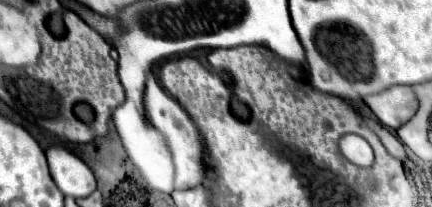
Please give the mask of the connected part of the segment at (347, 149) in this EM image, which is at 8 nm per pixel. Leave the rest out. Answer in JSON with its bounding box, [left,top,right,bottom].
[339,140,373,168]

